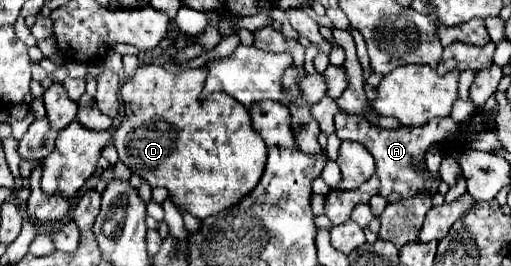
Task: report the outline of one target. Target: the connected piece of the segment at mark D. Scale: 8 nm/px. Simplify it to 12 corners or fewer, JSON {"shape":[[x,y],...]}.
{"shape":[[140,65],[120,89],[120,161],[196,219],[258,185],[244,105],[204,69]]}

